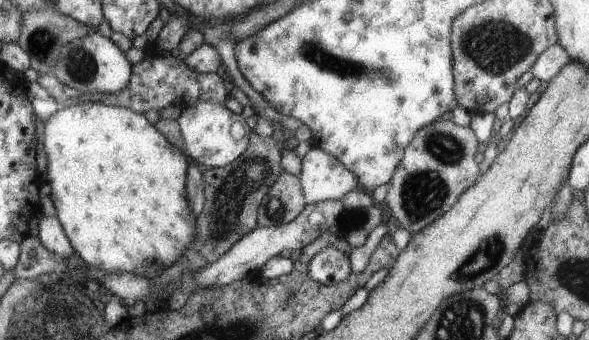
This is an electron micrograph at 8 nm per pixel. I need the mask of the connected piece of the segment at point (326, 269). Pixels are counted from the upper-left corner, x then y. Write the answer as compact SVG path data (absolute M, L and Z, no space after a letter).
M321 248L307 265L309 277L319 285L335 285L351 273L348 258L337 248Z

